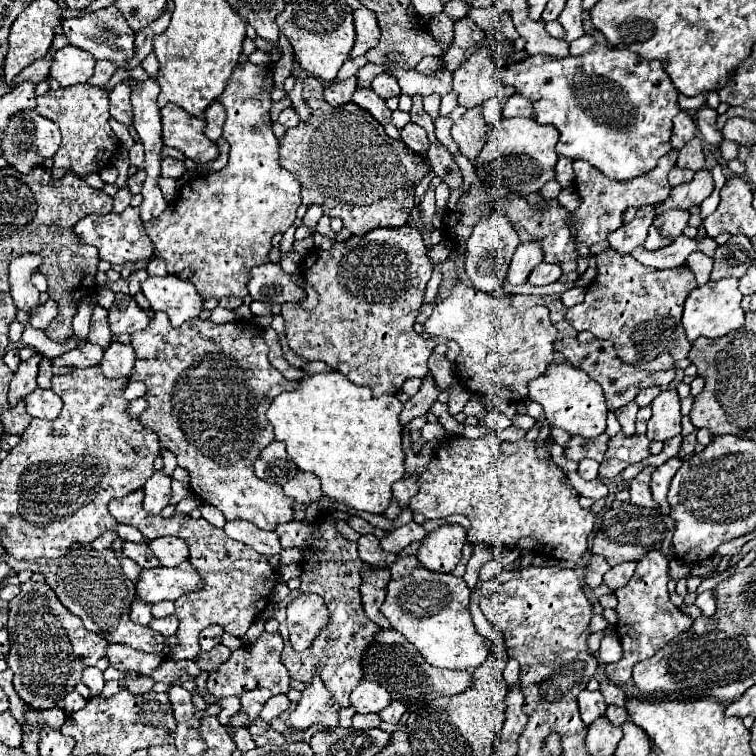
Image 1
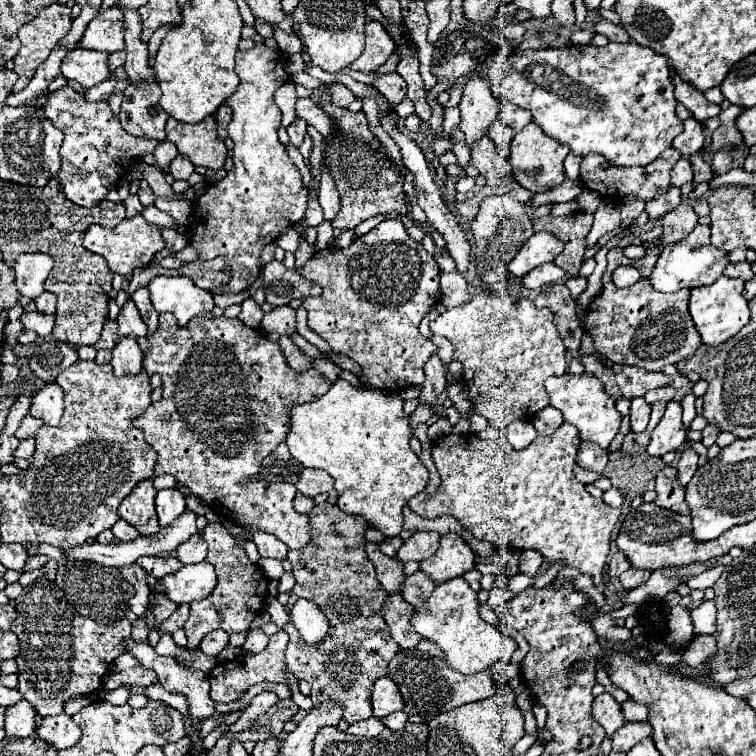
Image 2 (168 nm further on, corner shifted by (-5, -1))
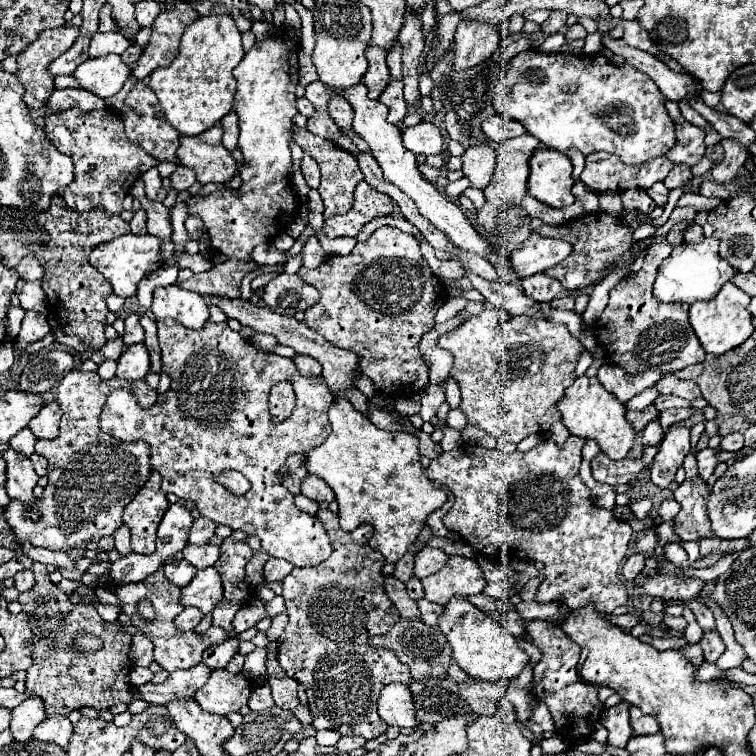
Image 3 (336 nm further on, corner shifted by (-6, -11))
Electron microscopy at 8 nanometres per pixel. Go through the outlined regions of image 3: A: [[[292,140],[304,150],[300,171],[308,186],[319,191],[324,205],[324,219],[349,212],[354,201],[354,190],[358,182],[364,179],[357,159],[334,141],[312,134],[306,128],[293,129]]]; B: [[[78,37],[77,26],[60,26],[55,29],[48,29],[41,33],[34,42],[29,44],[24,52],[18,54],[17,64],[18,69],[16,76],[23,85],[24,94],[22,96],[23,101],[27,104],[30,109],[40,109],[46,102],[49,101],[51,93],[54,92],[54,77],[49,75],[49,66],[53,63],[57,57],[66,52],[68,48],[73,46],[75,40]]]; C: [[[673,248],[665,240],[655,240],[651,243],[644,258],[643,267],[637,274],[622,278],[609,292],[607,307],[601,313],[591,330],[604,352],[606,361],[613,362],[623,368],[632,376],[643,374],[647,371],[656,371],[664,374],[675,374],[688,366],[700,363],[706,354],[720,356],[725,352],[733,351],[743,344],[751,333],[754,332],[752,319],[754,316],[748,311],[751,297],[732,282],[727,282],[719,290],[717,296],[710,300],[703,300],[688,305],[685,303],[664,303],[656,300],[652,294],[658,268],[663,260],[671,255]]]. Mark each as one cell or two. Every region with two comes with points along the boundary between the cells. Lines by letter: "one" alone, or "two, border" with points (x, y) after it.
A: two, border (304, 153), (306, 152), (314, 159), (319, 169), (319, 183), (316, 188)
B: one
C: two, border (690, 305), (687, 310), (688, 322), (706, 353)

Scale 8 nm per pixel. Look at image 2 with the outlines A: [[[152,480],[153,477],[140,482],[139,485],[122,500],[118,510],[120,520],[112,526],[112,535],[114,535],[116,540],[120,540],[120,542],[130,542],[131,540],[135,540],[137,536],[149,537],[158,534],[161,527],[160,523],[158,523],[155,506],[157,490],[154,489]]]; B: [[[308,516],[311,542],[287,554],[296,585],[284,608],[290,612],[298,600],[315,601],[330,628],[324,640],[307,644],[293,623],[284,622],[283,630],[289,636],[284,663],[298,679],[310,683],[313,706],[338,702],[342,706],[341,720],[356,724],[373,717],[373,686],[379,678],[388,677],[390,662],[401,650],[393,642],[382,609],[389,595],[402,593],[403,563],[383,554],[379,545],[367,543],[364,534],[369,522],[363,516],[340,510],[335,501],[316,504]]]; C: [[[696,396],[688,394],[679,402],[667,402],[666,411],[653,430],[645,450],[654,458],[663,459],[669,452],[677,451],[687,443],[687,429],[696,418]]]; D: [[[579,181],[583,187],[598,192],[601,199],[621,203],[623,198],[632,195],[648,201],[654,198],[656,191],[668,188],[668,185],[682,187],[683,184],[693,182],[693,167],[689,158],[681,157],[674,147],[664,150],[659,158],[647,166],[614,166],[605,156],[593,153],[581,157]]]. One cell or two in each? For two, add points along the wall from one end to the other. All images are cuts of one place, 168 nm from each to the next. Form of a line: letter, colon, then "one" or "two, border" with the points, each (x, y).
A: two, border (120, 519), (125, 519), (139, 535)
B: two, border (367, 543), (365, 545), (366, 554), (375, 570), (375, 577), (389, 594)
C: two, border (681, 403), (681, 424), (686, 429)
D: two, border (680, 156), (669, 170), (671, 184)

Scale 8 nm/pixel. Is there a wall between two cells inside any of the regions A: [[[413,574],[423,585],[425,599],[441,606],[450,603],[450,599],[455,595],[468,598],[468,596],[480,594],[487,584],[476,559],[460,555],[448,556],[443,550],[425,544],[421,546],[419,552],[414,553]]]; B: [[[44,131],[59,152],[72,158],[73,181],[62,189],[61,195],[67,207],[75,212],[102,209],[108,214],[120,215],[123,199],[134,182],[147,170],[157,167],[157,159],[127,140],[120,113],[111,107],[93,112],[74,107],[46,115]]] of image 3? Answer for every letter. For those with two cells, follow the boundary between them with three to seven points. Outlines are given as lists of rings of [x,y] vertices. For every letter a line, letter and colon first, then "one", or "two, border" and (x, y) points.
A: two, border (448, 556), (443, 567), (420, 579)
B: one

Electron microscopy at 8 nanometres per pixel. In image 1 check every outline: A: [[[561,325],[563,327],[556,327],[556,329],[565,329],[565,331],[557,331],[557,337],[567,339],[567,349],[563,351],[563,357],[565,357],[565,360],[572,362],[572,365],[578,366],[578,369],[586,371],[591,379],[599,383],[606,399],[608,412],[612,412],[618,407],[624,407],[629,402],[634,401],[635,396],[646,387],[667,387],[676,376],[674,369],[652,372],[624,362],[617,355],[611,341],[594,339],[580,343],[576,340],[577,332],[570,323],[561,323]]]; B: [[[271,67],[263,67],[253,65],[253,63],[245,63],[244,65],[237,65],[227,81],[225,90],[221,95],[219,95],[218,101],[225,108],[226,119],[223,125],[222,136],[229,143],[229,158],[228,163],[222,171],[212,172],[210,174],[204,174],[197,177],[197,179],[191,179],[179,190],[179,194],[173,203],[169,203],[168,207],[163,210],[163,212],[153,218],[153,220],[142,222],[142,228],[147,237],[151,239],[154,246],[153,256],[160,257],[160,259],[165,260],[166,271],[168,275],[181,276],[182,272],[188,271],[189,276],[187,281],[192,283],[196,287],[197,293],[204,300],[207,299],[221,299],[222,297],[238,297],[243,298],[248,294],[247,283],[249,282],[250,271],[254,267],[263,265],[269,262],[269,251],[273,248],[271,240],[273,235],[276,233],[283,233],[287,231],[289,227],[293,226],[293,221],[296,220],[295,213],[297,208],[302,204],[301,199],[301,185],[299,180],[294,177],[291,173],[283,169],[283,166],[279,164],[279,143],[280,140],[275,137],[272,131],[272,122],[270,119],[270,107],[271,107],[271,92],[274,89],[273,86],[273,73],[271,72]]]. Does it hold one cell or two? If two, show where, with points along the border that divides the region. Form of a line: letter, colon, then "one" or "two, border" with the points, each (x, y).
A: one
B: one

